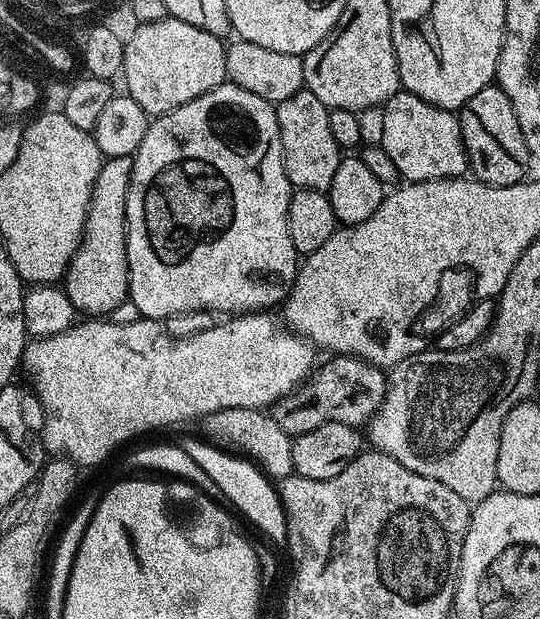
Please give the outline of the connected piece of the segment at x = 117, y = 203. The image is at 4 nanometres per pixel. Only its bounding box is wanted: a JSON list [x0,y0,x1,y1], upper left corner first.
[63,156,133,318]

